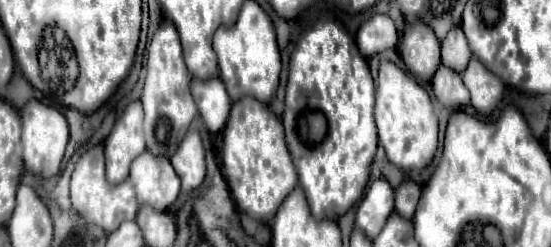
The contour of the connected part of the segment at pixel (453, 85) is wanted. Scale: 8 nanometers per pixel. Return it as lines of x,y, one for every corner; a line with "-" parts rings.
441,65
433,77
433,93
437,101
447,107
449,111
457,111
465,105
469,105
469,93
467,87
461,81
461,75

